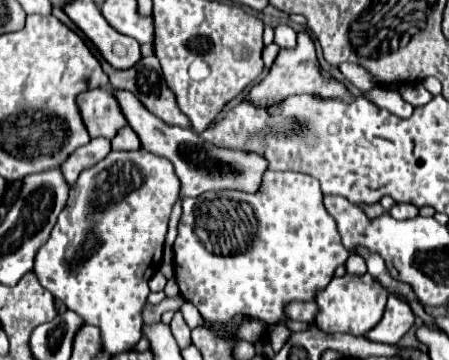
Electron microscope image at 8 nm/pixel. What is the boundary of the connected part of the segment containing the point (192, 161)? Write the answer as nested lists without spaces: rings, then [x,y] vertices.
[[[115,89],[113,95],[115,95],[129,127],[141,139],[141,147],[151,151],[151,153],[157,153],[159,157],[165,157],[173,163],[175,173],[181,181],[179,203],[181,203],[183,197],[197,197],[205,191],[241,189],[241,191],[253,193],[253,189],[257,189],[257,185],[261,185],[261,177],[263,177],[263,171],[267,169],[267,161],[261,159],[257,153],[217,149],[217,147],[209,145],[205,139],[201,139],[195,131],[181,129],[181,127],[171,127],[171,125],[163,123],[161,119],[157,119],[155,115],[151,115],[131,91]]]

